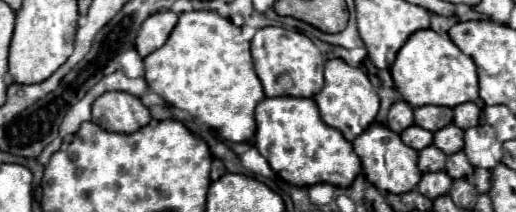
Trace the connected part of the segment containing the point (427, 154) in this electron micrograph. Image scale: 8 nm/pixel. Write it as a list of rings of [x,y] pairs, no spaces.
[[[428,146],[428,148],[420,150],[418,156],[420,156],[420,160],[418,160],[420,172],[440,172],[440,170],[444,170],[446,154],[442,150],[438,150],[436,146]]]

